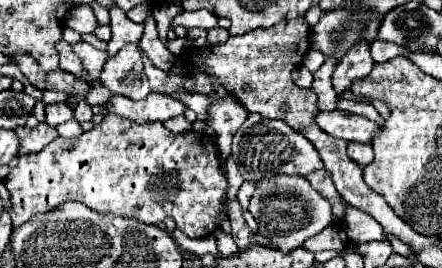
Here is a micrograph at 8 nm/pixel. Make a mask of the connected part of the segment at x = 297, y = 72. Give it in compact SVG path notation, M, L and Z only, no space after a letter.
M300 65L298 69L294 69L292 77L294 77L294 83L296 83L298 87L302 87L302 89L310 89L310 85L312 85L312 73L310 73L304 65Z

